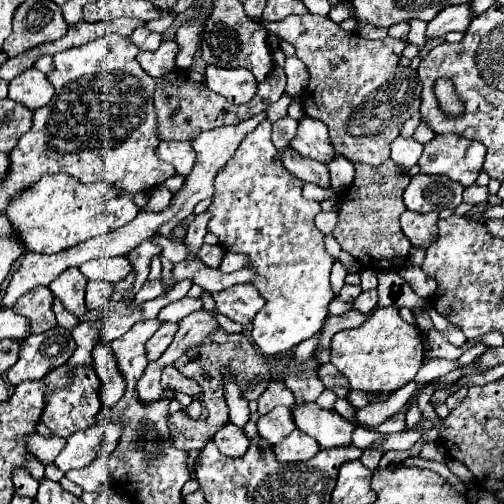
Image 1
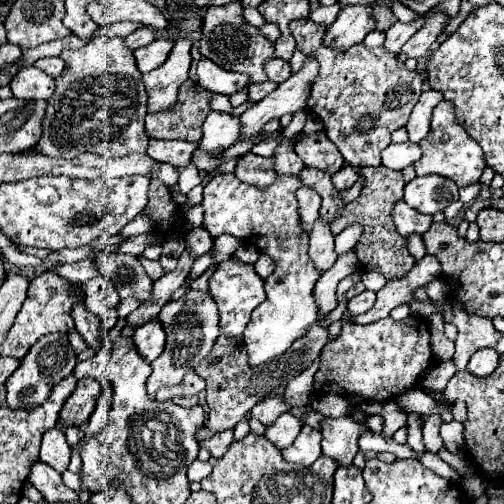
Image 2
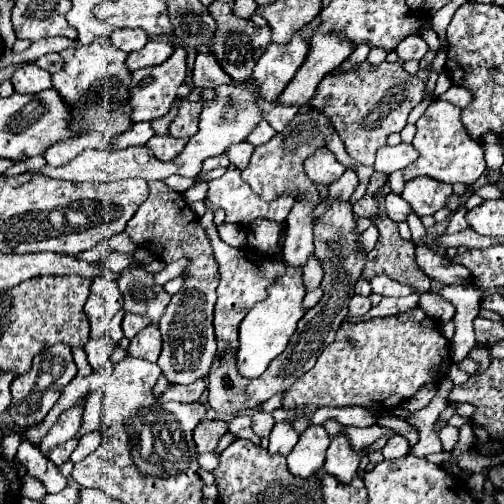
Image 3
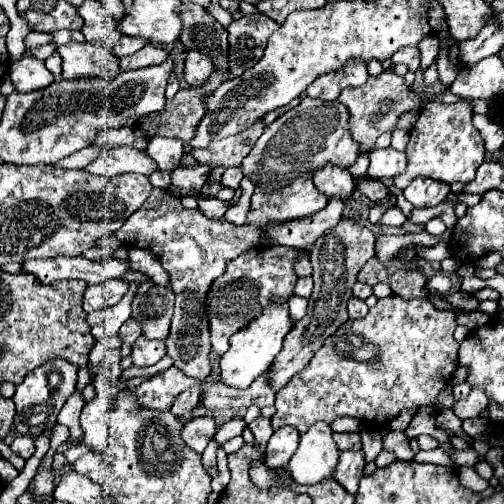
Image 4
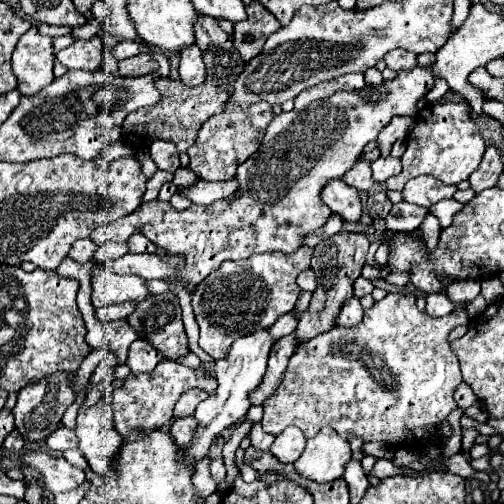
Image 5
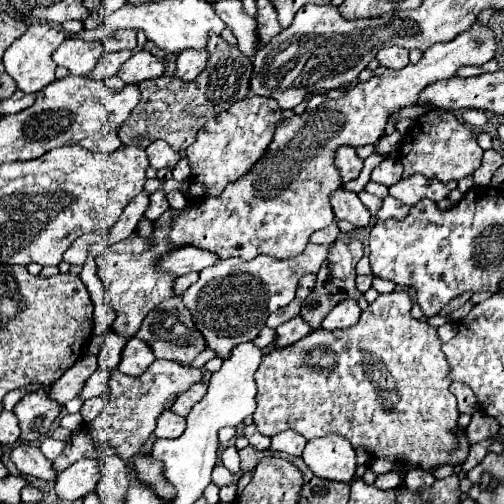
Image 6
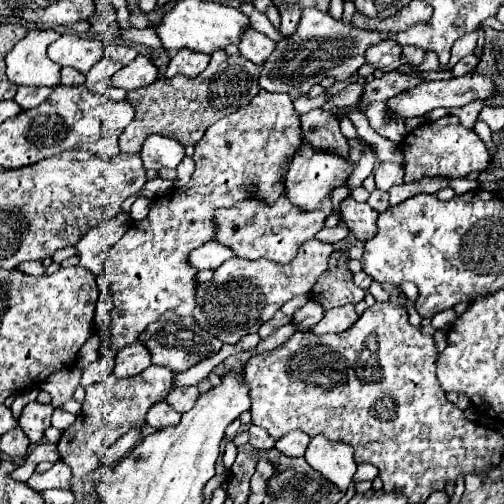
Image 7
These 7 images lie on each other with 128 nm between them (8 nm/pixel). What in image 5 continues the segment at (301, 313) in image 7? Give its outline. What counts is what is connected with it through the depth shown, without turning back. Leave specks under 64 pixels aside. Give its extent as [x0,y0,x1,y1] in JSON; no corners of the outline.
[252,334,296,404]

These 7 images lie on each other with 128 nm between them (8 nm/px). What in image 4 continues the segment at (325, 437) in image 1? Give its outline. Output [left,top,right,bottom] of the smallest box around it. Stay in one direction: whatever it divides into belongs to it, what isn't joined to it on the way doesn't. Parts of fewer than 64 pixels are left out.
[332,450,366,494]

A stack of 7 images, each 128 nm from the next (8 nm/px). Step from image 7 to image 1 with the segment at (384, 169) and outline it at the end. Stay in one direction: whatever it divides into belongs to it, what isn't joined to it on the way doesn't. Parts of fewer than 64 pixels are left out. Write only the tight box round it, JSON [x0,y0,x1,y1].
[392,136,422,168]

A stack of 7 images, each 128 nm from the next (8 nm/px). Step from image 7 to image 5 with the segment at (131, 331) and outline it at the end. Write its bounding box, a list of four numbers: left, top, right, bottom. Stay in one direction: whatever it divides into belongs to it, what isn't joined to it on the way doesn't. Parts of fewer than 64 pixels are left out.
[92,102,274,308]

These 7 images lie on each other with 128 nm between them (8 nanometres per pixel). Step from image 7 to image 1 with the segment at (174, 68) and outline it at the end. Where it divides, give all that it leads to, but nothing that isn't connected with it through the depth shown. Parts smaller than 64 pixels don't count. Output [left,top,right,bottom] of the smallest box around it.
[206,66,258,104]

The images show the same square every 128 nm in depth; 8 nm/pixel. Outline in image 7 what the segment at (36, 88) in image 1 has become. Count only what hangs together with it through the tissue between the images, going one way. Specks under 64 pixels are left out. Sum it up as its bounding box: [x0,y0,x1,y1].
[6,30,60,86]

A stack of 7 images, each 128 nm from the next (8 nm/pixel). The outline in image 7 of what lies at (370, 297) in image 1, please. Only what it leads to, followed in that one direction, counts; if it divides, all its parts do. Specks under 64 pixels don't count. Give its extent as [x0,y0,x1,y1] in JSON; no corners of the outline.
[312,304,358,334]

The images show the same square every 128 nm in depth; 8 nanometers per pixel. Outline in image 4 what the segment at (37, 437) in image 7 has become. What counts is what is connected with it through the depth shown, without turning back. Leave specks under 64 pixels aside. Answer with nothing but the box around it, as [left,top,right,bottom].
[14,360,78,436]

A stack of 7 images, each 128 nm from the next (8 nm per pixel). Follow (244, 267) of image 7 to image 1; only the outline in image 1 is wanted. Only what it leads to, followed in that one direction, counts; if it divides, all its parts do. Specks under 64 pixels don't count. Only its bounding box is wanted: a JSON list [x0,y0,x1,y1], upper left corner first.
[212,284,264,324]

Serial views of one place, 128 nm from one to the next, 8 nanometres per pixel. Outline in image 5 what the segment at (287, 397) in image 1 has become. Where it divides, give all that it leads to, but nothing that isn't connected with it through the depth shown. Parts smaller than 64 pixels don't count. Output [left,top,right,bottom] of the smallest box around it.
[250,422,274,450]

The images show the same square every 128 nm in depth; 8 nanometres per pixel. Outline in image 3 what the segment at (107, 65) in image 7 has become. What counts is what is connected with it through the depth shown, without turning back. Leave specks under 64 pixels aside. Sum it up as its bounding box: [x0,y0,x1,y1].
[110,28,148,52]

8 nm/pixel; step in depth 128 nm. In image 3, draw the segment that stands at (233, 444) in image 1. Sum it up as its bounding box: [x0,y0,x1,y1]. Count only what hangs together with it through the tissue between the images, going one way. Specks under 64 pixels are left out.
[194,420,228,452]

